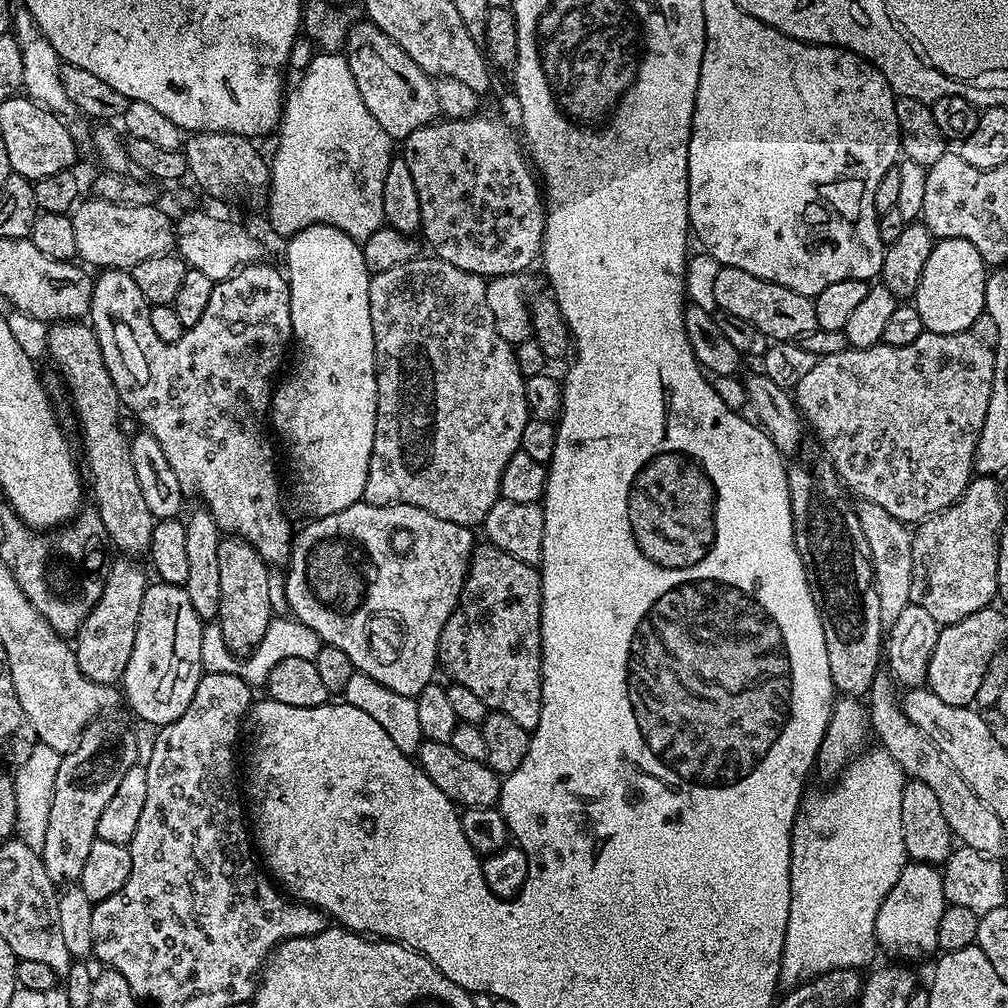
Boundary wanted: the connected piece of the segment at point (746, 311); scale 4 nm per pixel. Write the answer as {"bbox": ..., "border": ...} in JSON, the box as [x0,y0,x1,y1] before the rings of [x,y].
{"bbox":[713,266,817,342],"border":[[[722,266],[715,275],[713,294],[719,311],[746,318],[746,322],[762,330],[769,341],[796,342],[804,338],[800,336],[808,336],[817,331],[813,297],[786,290],[786,286],[778,286],[769,280],[754,278],[754,274],[746,274],[746,270]]]}

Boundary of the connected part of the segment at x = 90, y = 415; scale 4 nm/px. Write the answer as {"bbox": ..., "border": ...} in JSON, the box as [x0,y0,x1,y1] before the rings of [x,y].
{"bbox":[48,320,156,558],"border":[[[62,320],[53,323],[48,330],[48,356],[50,360],[56,363],[58,371],[64,375],[64,384],[68,387],[68,392],[72,395],[72,404],[76,407],[76,416],[80,419],[80,432],[84,435],[84,456],[88,459],[88,472],[92,475],[92,488],[90,484],[90,496],[94,501],[94,507],[97,512],[100,513],[102,518],[102,526],[108,531],[108,539],[113,549],[117,548],[117,553],[123,554],[128,558],[140,558],[147,553],[148,548],[151,545],[150,536],[154,534],[154,526],[156,525],[156,517],[150,514],[150,509],[146,507],[146,501],[142,499],[142,489],[138,487],[138,478],[134,475],[134,461],[130,458],[130,446],[128,441],[130,439],[129,433],[124,433],[124,428],[120,425],[120,412],[122,413],[122,405],[120,402],[120,395],[118,390],[114,386],[114,382],[110,378],[110,374],[106,370],[106,362],[102,362],[102,346],[98,346],[98,338],[96,337],[96,331],[92,329],[91,323],[81,322],[80,320]]]}

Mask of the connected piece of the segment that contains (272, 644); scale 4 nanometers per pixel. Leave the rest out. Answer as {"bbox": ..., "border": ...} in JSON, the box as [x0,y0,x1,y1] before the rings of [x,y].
{"bbox":[201,615,322,686],"border":[[[277,615],[273,618],[270,626],[266,626],[266,634],[262,638],[262,642],[243,659],[238,658],[236,653],[230,651],[226,646],[219,623],[205,623],[202,634],[201,669],[214,674],[239,674],[250,685],[264,686],[267,685],[274,666],[278,666],[278,662],[283,662],[285,658],[315,660],[318,650],[322,647],[322,641],[318,638],[318,634],[314,634],[314,630],[310,630],[310,626],[306,626],[301,620],[284,616]]]}

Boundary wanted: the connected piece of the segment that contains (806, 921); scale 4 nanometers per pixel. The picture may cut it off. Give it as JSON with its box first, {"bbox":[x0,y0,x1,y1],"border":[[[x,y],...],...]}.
{"bbox":[780,747,906,989],"border":[[[872,747],[851,760],[834,783],[825,787],[828,788],[825,792],[817,796],[809,795],[801,803],[796,821],[792,823],[790,918],[786,922],[786,938],[780,959],[781,989],[799,988],[825,972],[844,968],[861,969],[872,955],[877,955],[878,910],[886,894],[890,894],[894,882],[898,882],[898,874],[902,874],[906,863],[901,817],[906,777],[902,766],[890,758],[887,750]]]}

